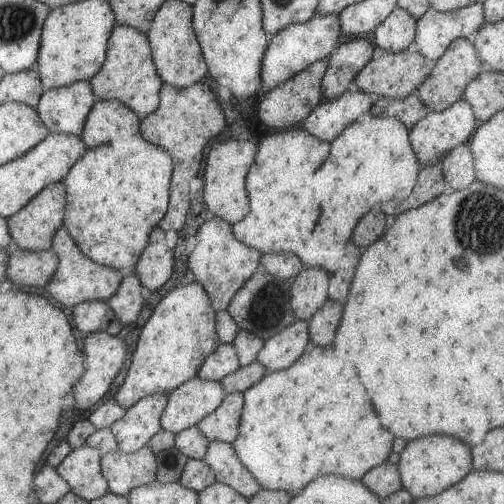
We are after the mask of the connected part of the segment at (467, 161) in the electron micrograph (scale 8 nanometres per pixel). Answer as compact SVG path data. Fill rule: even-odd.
M467 143L452 148L439 163L444 182L447 182L454 191L464 189L476 178L472 154Z

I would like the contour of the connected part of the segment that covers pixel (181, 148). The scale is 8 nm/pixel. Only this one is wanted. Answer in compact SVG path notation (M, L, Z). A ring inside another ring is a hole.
M202 81L185 88L175 88L162 83L158 107L141 118L140 132L143 138L155 146L164 148L172 158L168 207L158 227L164 232L183 228L189 210L189 180L197 174L203 160L203 146L226 127L221 106L213 92Z

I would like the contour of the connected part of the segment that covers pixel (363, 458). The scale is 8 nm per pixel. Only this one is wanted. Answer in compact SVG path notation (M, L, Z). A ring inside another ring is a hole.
M310 344L308 348L305 349L305 352L303 352L289 368L266 372L259 382L256 382L242 393L244 401L240 414L239 433L231 445L239 462L255 477L255 480L261 485L262 489L285 491L292 497L296 493L301 492L308 482L311 482L318 476L335 475L360 481L364 472L387 461L387 456L389 456L391 452L393 436L391 436L389 432L385 432L385 430L379 426L379 422L375 422L377 416L375 416L375 412L373 412L373 408L371 408L371 402L365 398L365 390L363 390L363 386L361 386L361 382L359 382L359 376L355 374L353 368L345 368L345 366L341 364L341 360L333 356L333 348L331 348L331 346L327 346L327 348L317 348L317 346Z

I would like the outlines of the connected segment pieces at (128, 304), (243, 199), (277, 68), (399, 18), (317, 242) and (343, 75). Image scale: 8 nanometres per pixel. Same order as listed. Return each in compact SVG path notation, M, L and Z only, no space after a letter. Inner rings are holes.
M126 271L122 275L121 286L111 295L106 303L116 314L116 317L124 325L133 322L141 312L141 284L139 277L132 271Z
M228 139L212 145L207 154L202 177L202 197L209 212L230 226L239 222L249 212L244 180L249 167L253 164L256 152L257 147L253 142Z
M316 12L306 22L287 25L273 36L268 36L268 43L260 62L261 90L264 93L270 91L294 74L301 72L313 61L329 56L339 34L341 30L338 14L321 16Z
M395 7L373 30L375 46L387 53L405 50L414 40L416 20L401 7Z
M369 110L327 143L327 156L323 158L323 164L315 168L315 180L311 180L311 194L315 196L317 218L315 224L311 224L311 232L307 232L307 240L303 240L303 252L299 252L299 260L303 267L322 268L327 272L326 293L329 299L342 305L346 301L355 267L363 251L350 241L357 221L369 209L378 207L385 200L407 198L415 186L420 169L408 139L407 127L393 117L373 116Z
M363 38L343 42L327 61L321 79L324 100L332 101L352 88L355 75L371 60L373 46Z

